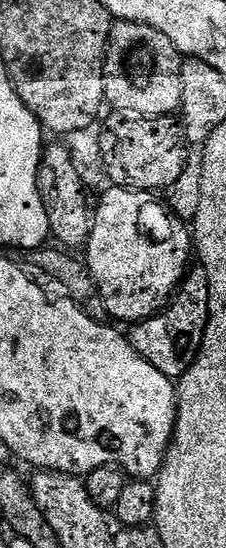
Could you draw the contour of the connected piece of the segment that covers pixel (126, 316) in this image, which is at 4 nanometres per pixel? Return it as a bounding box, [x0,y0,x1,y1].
[84,188,192,324]

